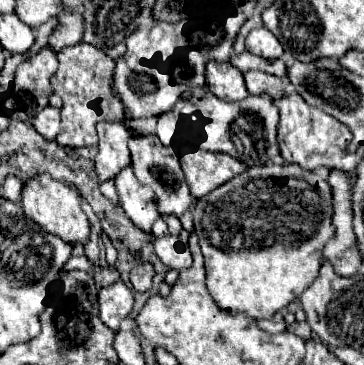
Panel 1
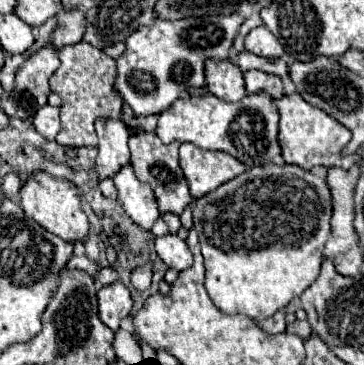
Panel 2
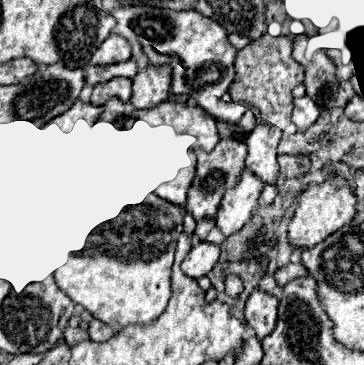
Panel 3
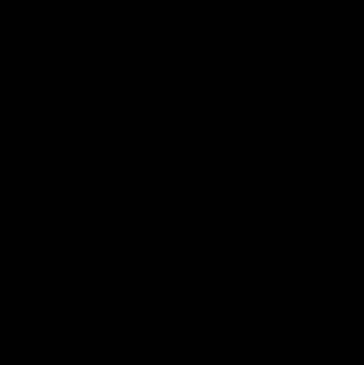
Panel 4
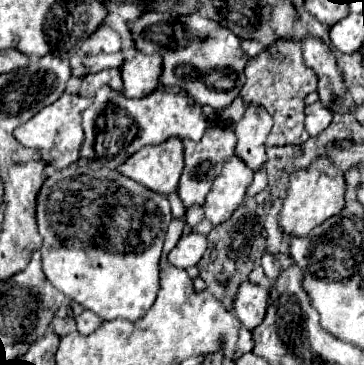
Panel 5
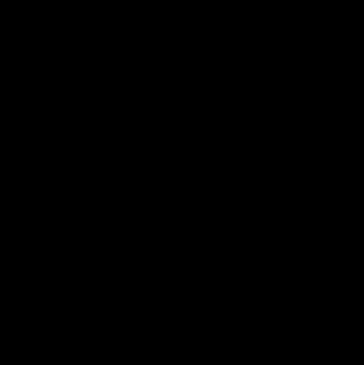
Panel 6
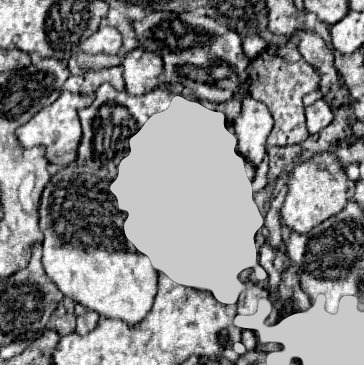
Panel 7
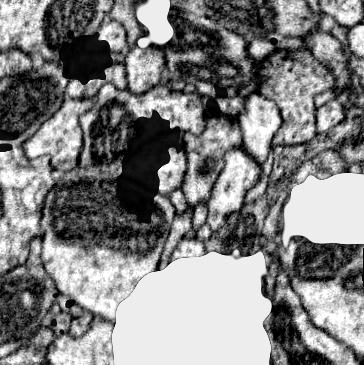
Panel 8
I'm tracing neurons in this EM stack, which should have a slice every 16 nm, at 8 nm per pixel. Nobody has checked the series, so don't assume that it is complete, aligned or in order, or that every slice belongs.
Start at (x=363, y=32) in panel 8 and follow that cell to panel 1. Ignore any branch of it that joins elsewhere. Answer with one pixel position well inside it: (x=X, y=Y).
(x=13, y=36)

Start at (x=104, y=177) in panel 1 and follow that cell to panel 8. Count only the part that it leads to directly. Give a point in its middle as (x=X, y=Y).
(x=262, y=120)

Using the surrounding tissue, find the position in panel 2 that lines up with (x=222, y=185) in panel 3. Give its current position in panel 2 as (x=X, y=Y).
(x=152, y=177)

